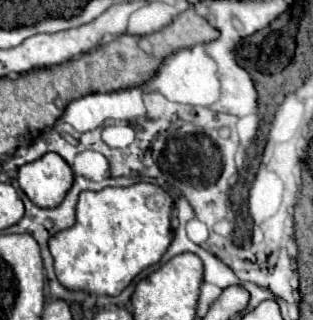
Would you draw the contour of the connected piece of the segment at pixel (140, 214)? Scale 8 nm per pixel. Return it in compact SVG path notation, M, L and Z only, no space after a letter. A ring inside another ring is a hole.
M139 182L129 188L103 188L99 192L81 192L77 202L77 222L73 228L57 232L49 240L49 250L55 260L57 280L69 290L85 290L97 296L119 296L139 272L157 264L173 240L171 230L171 196L157 184Z

